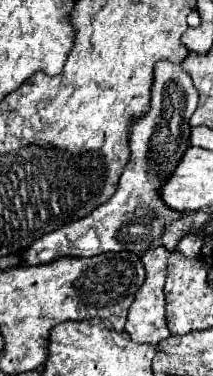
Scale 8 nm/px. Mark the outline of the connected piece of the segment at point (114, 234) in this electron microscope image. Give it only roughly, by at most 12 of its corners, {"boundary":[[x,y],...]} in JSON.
{"boundary":[[158,61],[116,193],[18,255],[28,267],[144,253],[180,217],[160,187],[188,149],[196,87]]}

